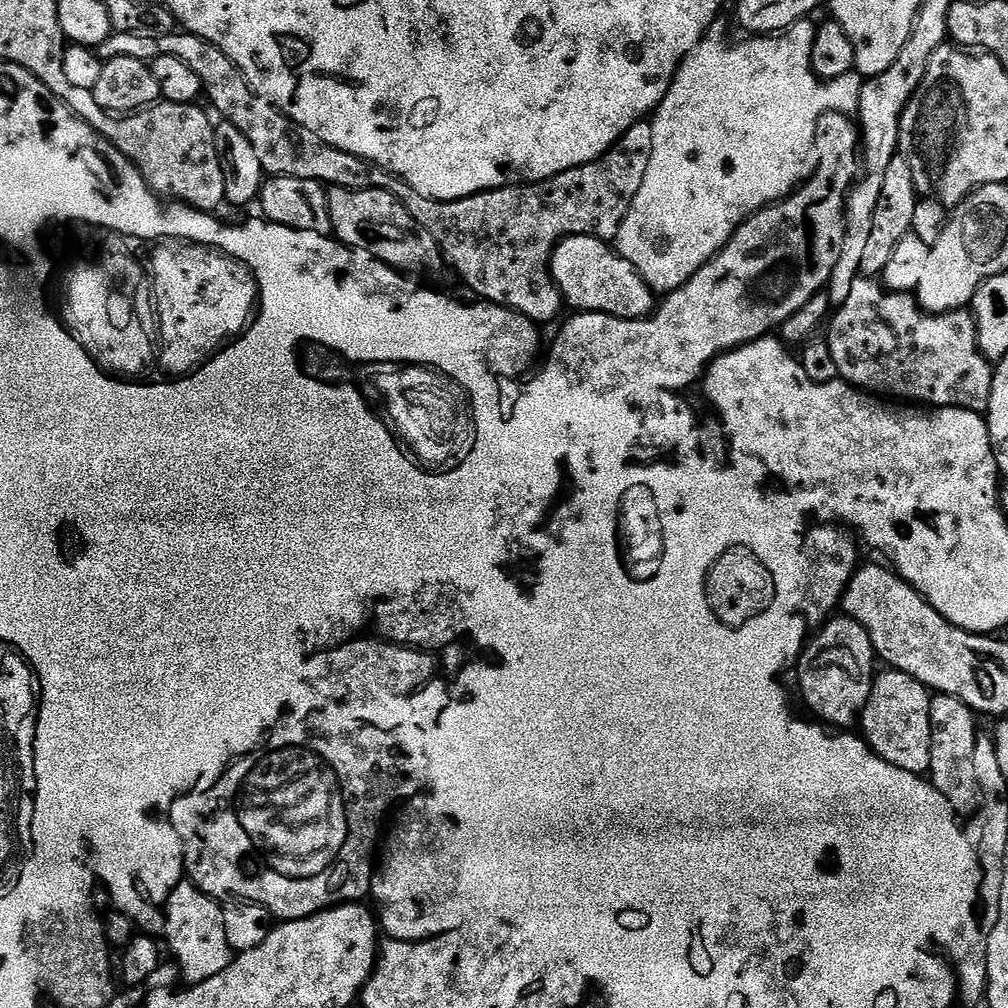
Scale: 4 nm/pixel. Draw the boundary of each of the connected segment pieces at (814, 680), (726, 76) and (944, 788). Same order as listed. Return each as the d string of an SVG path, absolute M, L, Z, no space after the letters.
M840 614L829 619L804 645L794 673L805 706L818 719L825 720L828 723L825 725L836 726L840 720L839 708L862 710L869 703L876 664L878 657L863 625L847 614Z
M805 18L797 24L791 24L785 32L766 36L753 35L751 38L744 38L748 40L742 41L741 44L728 44L727 38L724 37L723 23L717 22L713 24L712 31L698 42L696 49L681 62L675 78L672 79L670 90L651 117L654 150L650 154L650 166L646 166L646 178L642 178L642 186L638 189L638 194L634 194L634 202L624 219L628 224L652 224L652 216L656 216L656 208L660 208L660 260L688 260L688 256L704 256L704 260L700 260L700 268L709 264L727 246L737 228L748 217L762 208L767 208L769 204L775 204L777 200L784 200L792 195L816 171L816 138L821 120L833 113L856 112L865 77L851 71L842 78L825 82L814 74L812 43L816 37L817 25L811 24L812 22L811 19Z
M935 695L930 708L931 766L928 776L931 783L948 798L957 817L968 818L968 810L977 811L984 802L979 773L975 769L974 748L980 737L976 730L976 714L960 699Z

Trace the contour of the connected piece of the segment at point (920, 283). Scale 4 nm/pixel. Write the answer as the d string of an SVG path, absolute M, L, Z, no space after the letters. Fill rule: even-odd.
M911 232L902 238L894 255L886 264L886 270L881 272L880 278L885 288L892 292L910 294L916 291L917 301L921 308L931 315L953 312L965 309L971 305L977 290L984 281L996 276L996 254L986 254L978 258L964 258L964 268L948 270L944 276L944 266L940 266L940 258L932 258L929 245L922 242ZM918 288L918 290L916 290Z

